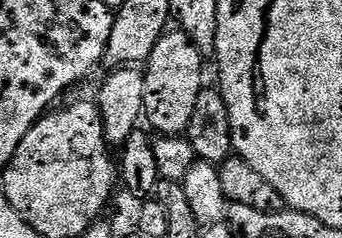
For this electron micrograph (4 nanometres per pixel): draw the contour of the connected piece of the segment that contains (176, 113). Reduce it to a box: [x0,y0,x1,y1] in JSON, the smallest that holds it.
[144,29,204,136]

